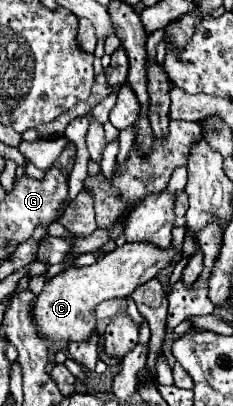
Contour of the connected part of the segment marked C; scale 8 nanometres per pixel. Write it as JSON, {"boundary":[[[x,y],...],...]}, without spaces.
{"boundary":[[[124,244],[112,252],[108,252],[104,258],[98,258],[92,266],[68,266],[62,272],[58,272],[54,278],[44,282],[42,292],[32,302],[32,318],[40,332],[40,336],[60,342],[60,340],[86,340],[90,332],[96,328],[96,306],[110,298],[130,296],[132,290],[148,280],[152,280],[160,268],[164,268],[176,252],[172,250],[160,250],[152,244]]]}

